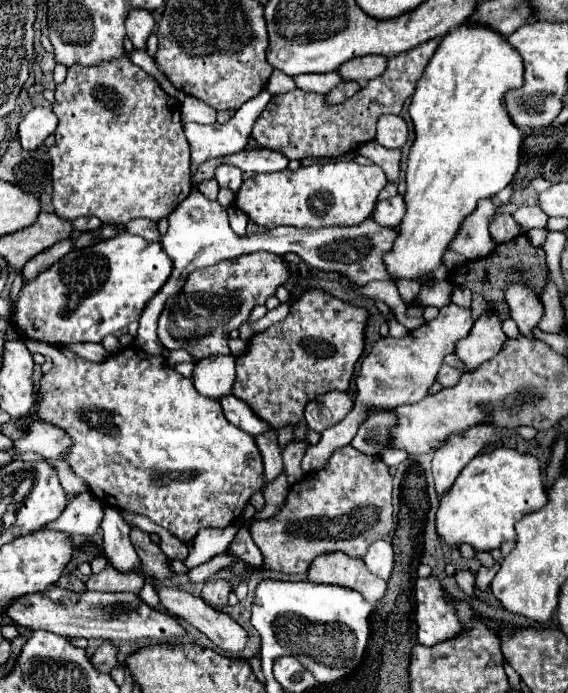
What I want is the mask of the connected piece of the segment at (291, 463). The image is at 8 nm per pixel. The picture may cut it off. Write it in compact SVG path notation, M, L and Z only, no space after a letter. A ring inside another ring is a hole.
M308 439L303 441L292 441L282 449L282 460L285 463L285 471L287 471L287 479L291 485L299 483L305 479L303 469L301 469L301 459L309 445Z

